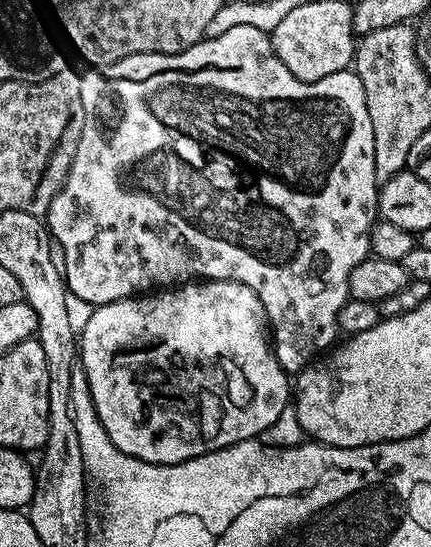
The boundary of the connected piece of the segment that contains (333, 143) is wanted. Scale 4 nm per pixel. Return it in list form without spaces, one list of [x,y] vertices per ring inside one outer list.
[[[240,26],[239,28],[227,28],[227,32],[223,32],[223,36],[204,37],[191,48],[187,48],[178,54],[136,54],[106,66],[94,66],[86,69],[81,74],[79,96],[81,97],[81,117],[84,119],[84,129],[79,136],[79,144],[75,148],[73,163],[67,172],[65,182],[61,185],[61,190],[55,196],[55,200],[51,200],[47,215],[47,229],[56,249],[59,251],[60,261],[63,263],[63,277],[68,293],[79,296],[79,300],[87,300],[87,304],[96,308],[103,304],[118,302],[124,298],[135,298],[156,291],[158,288],[173,288],[178,284],[194,280],[247,284],[247,288],[251,288],[251,292],[255,292],[255,296],[259,296],[259,304],[263,304],[267,326],[271,331],[273,354],[279,360],[279,364],[284,368],[286,374],[296,376],[310,362],[322,357],[338,341],[337,317],[339,316],[339,308],[343,308],[343,304],[348,302],[351,297],[349,277],[362,260],[370,257],[371,232],[374,222],[378,221],[379,218],[377,208],[379,183],[375,172],[375,132],[371,132],[371,115],[367,112],[367,96],[363,96],[363,84],[356,72],[352,69],[340,70],[339,72],[331,72],[331,76],[323,76],[323,80],[304,82],[295,76],[291,76],[291,72],[287,72],[287,64],[283,64],[283,60],[279,60],[279,56],[273,50],[273,39],[266,31],[250,26]]]

